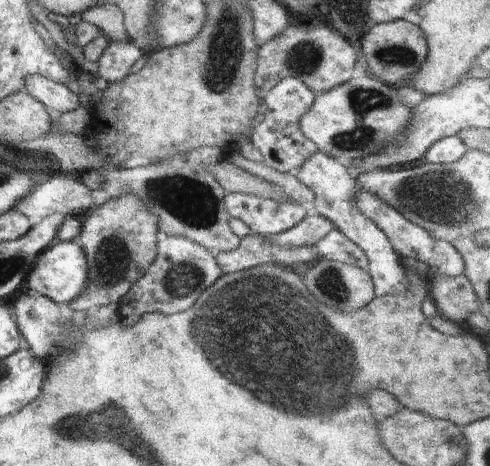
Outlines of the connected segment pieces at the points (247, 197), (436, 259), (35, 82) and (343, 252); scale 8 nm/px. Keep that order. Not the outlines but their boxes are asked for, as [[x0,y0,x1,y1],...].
[[223,193,307,236],[356,185,464,276],[26,74,81,113],[315,228,368,269]]

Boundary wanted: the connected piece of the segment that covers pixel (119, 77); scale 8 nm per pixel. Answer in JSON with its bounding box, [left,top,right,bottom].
[98,42,143,84]

